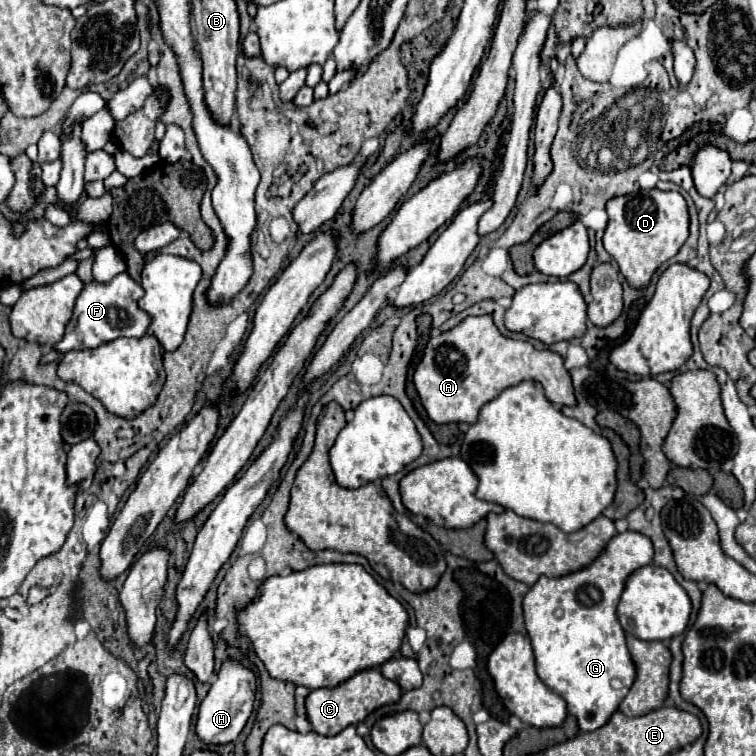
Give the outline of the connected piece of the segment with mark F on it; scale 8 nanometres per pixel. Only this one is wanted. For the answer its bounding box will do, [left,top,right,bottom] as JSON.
[54,272,150,354]

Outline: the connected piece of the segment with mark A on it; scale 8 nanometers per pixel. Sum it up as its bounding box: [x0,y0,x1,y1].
[414,316,576,424]

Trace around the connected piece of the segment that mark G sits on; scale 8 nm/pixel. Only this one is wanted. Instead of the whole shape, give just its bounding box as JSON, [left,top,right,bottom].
[524,530,654,732]

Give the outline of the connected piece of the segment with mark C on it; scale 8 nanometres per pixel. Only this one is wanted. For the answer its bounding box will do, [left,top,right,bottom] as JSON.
[306,668,402,736]

